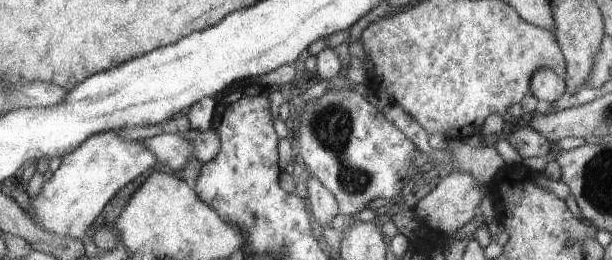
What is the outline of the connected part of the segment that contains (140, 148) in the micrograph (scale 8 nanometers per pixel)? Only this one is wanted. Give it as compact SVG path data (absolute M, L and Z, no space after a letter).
M109 130L106 132L90 135L75 151L62 158L61 165L53 173L52 177L44 183L41 193L31 196L30 203L32 210L29 215L47 231L59 234L63 237L82 238L83 231L95 221L99 215L101 207L113 197L113 193L119 191L125 183L129 183L133 177L143 173L145 169L155 165L155 154L149 151L141 140L123 141L117 137L117 131Z

